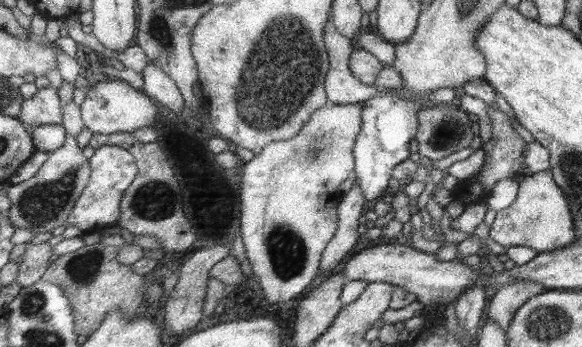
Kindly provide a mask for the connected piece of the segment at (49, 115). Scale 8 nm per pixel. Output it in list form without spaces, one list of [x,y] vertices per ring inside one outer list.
[[[49,85],[27,99],[19,118],[30,129],[40,125],[64,125],[64,106],[60,91],[57,87]]]

